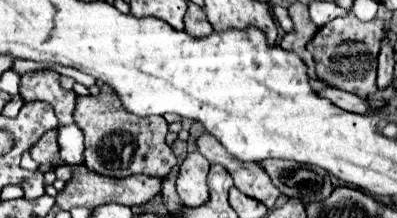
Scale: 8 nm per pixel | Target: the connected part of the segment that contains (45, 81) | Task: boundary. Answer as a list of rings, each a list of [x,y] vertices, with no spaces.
[[[36,70],[26,72],[20,78],[20,96],[24,102],[44,100],[56,108],[58,128],[74,124],[74,90],[60,86],[60,74],[54,70]]]

